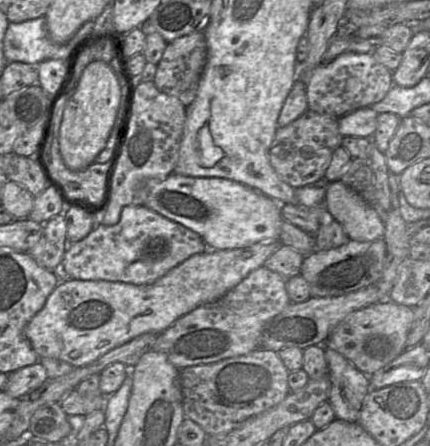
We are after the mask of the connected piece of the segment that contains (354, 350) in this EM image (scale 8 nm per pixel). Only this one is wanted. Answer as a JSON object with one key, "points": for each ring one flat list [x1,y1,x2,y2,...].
{"points":[[383,299,346,316,330,333,325,345,349,360,360,372,372,375,406,349,414,308]]}

